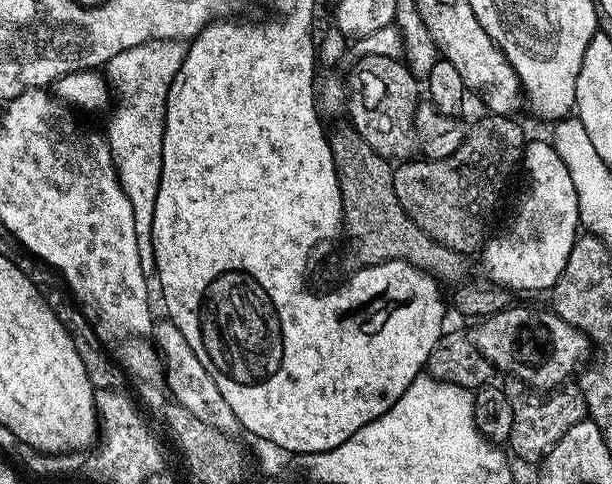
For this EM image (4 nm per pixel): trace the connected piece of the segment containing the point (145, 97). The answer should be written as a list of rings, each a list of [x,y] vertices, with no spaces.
[[[149,40],[140,46],[132,46],[132,50],[116,54],[116,58],[112,58],[104,68],[104,75],[116,97],[116,107],[109,113],[110,125],[104,128],[104,135],[110,144],[120,186],[132,204],[132,218],[136,220],[136,250],[140,250],[140,270],[144,270],[144,278],[148,282],[156,276],[152,250],[152,214],[156,210],[156,194],[160,186],[166,99],[182,65],[183,55],[181,43]]]

